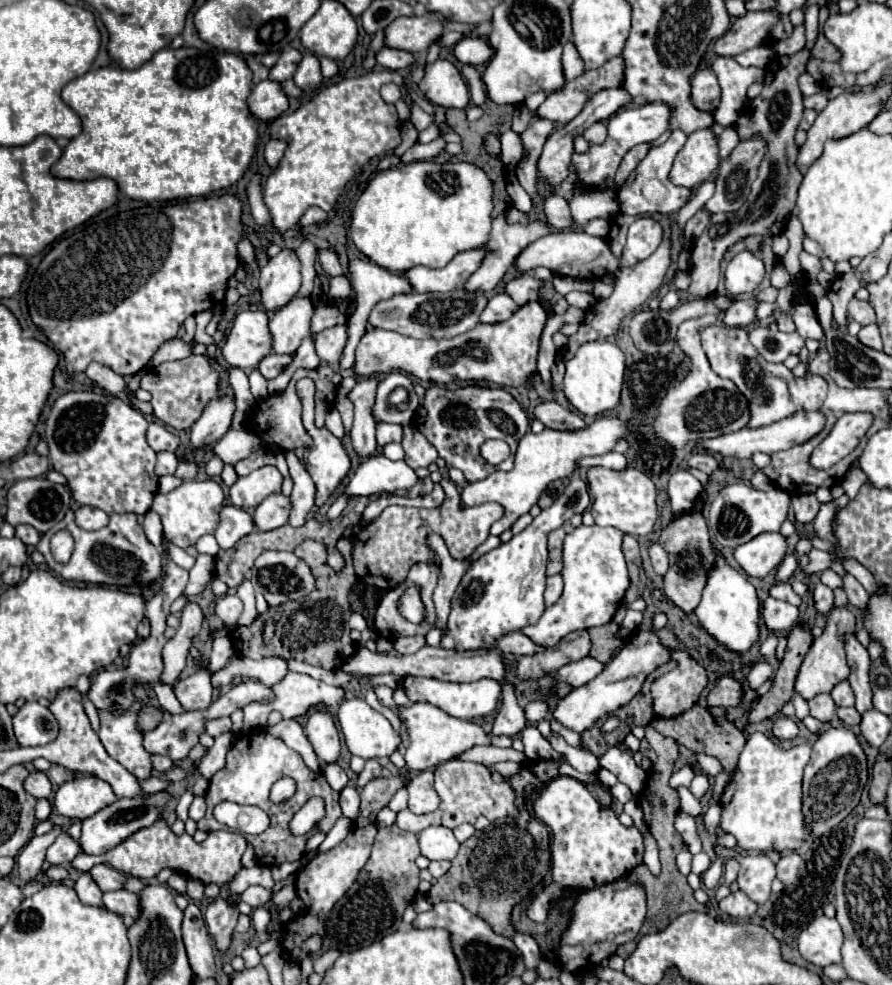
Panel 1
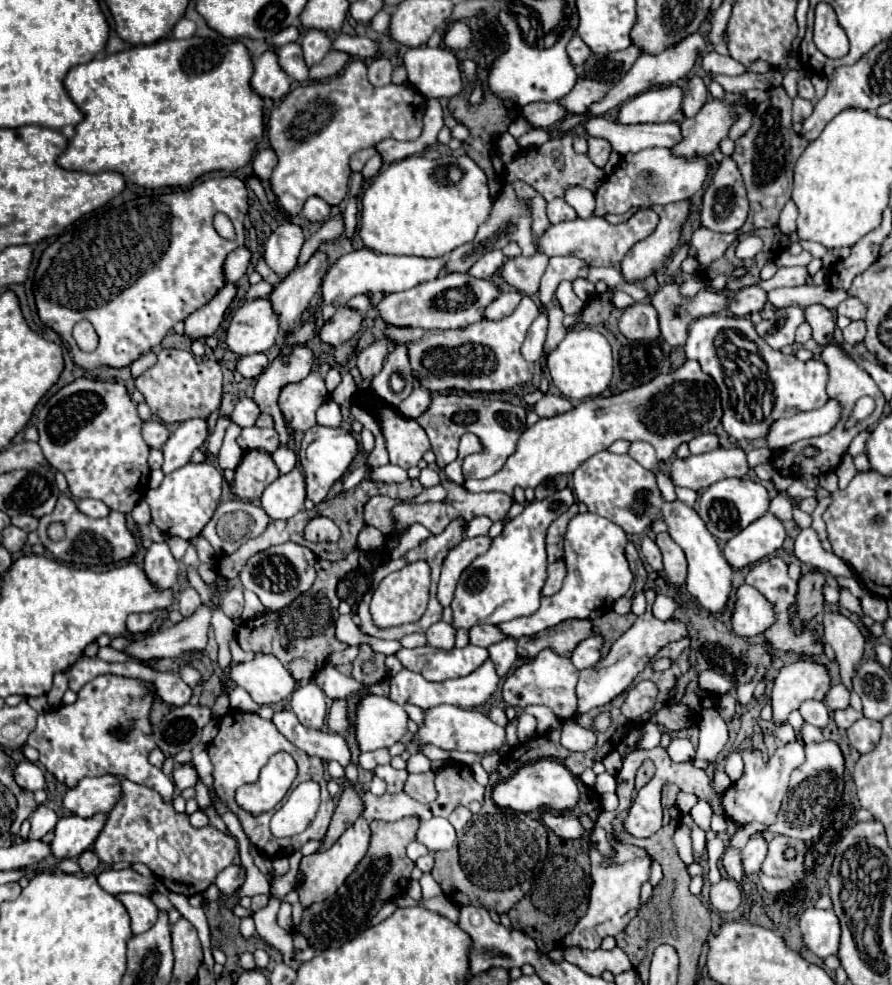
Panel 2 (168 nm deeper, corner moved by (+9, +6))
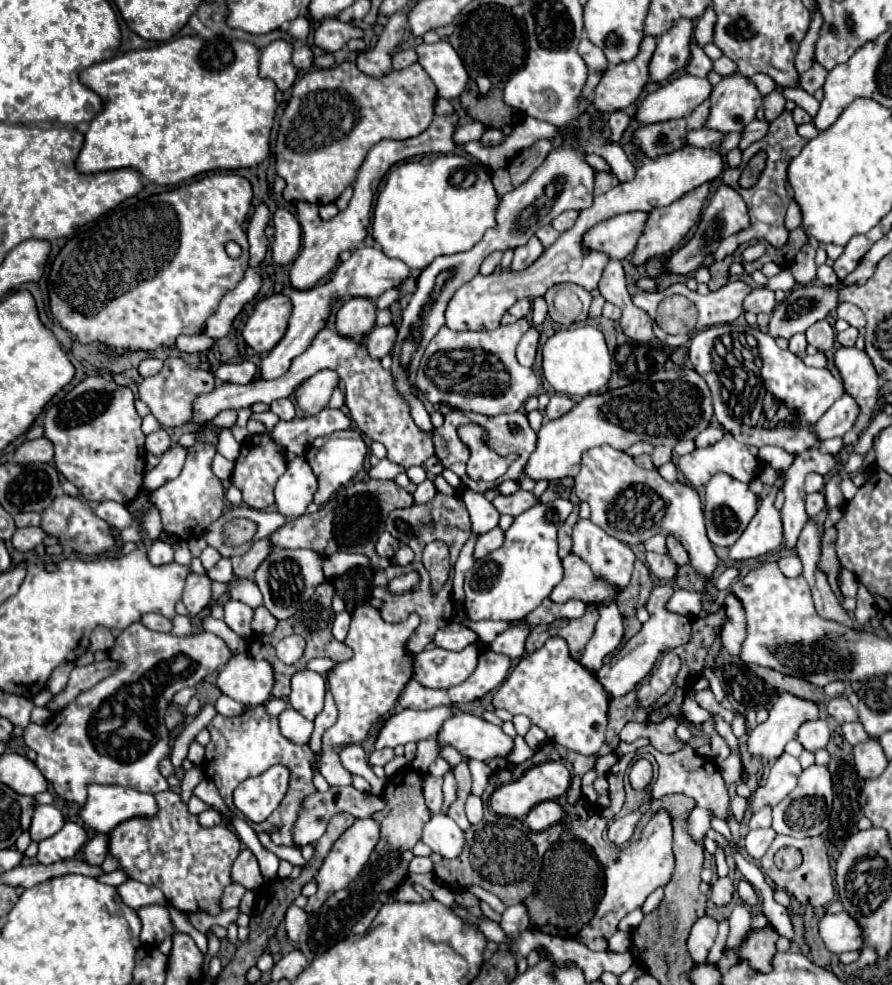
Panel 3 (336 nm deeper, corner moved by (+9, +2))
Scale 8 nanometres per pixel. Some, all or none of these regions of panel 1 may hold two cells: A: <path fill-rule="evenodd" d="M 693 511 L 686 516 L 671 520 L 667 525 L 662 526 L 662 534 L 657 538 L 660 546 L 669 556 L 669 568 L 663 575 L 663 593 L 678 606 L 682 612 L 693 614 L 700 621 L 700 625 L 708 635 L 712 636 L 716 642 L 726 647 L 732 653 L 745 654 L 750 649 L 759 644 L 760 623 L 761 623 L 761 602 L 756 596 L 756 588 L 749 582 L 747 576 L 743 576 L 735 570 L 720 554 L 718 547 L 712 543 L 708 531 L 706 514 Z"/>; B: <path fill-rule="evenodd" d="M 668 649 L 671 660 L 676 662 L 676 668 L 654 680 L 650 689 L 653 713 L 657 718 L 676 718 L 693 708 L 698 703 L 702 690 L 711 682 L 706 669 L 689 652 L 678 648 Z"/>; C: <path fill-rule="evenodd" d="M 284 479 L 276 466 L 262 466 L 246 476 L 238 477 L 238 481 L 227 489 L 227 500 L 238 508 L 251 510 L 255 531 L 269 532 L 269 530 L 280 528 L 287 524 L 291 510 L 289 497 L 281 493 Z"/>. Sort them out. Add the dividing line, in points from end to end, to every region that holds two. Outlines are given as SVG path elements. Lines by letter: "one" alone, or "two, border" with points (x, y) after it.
A: two, border (719, 553), (707, 576), (701, 598), (695, 607), (695, 612)
B: one
C: two, border (280, 493), (271, 493), (251, 510)

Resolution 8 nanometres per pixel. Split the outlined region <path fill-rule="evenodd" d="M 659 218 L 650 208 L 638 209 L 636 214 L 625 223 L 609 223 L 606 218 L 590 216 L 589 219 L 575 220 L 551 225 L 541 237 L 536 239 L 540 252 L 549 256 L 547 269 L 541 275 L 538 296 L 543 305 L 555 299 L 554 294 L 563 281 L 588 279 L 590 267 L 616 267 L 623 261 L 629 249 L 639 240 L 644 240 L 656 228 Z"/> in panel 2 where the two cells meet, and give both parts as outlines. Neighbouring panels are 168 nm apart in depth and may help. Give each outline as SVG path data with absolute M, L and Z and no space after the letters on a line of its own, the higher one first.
M650 208L638 209L636 214L625 223L609 223L606 218L590 216L589 219L575 220L551 225L541 237L536 239L536 246L546 256L577 256L590 267L616 267L623 261L629 249L639 240L644 240L656 228L659 218Z
M551 256L547 263L547 269L541 275L538 296L543 305L549 304L555 299L554 294L559 284L563 281L588 279L590 265L577 256Z

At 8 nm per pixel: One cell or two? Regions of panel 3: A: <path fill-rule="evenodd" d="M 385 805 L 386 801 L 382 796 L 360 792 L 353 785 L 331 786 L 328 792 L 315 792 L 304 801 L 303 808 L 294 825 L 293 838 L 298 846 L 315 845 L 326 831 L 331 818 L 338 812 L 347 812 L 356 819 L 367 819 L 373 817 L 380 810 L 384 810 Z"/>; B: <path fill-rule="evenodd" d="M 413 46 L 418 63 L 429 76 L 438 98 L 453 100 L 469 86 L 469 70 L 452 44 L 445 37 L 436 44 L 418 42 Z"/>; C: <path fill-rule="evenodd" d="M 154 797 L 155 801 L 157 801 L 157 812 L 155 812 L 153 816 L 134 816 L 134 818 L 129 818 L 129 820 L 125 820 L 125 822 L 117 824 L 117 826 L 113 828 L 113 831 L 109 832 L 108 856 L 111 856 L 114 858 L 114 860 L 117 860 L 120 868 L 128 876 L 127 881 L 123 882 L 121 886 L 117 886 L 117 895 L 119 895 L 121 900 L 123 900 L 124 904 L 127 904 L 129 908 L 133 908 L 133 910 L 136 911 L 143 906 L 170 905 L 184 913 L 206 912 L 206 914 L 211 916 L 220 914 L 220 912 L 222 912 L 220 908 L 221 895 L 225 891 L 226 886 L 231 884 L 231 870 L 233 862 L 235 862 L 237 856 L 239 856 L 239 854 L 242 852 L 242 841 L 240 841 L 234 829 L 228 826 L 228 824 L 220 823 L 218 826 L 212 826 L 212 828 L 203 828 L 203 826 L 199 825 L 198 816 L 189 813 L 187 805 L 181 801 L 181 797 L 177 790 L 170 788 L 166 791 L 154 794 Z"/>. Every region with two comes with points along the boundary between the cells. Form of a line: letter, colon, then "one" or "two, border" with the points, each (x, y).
A: one
B: one
C: two, border (128, 878), (133, 877), (144, 883), (155, 885), (162, 892), (168, 904)

